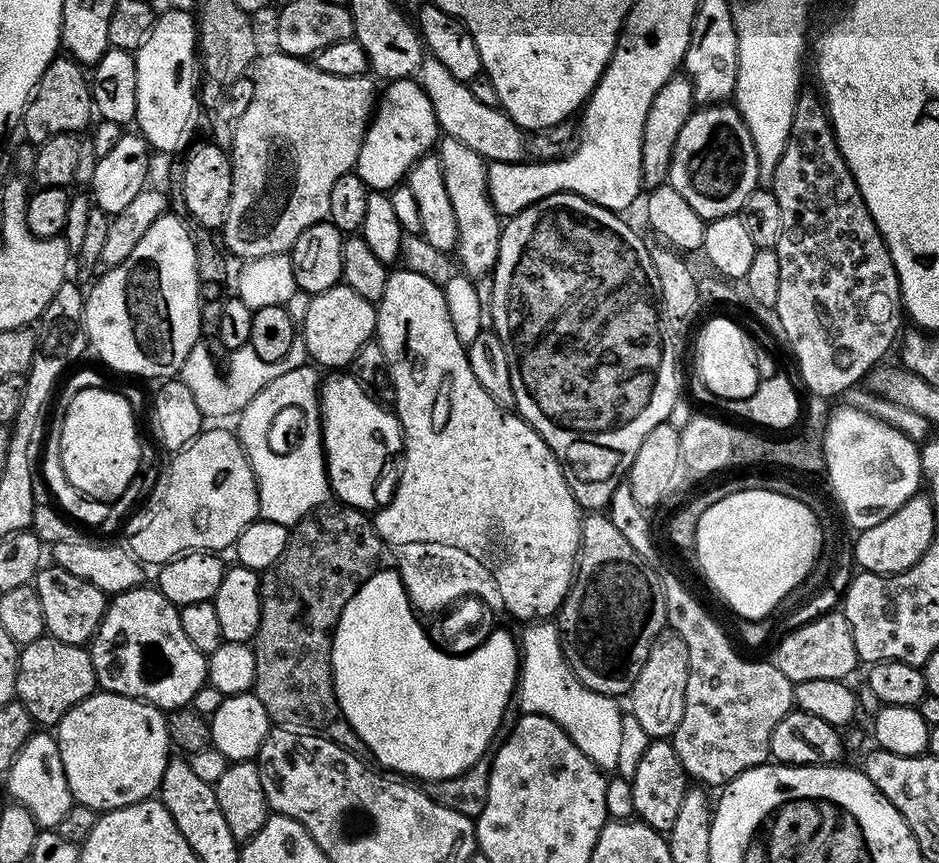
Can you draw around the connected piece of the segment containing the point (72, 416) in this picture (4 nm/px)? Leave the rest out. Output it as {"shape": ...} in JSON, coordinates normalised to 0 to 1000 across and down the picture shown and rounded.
{"shape":[[[95,447],[83,457],[79,457],[71,465],[72,474],[68,477],[68,487],[64,491],[66,498],[66,517],[64,530],[66,531],[66,545],[70,554],[87,572],[92,572],[101,579],[118,582],[138,563],[138,554],[149,539],[150,506],[145,506],[145,482],[141,479],[141,468],[128,454],[118,454],[115,450],[102,450]]]}

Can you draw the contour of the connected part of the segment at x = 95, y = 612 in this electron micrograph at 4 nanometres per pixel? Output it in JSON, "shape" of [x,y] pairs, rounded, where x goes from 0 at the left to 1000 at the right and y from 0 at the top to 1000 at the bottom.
{"shape":[[[58,652],[39,662],[36,680],[45,701],[48,733],[62,739],[62,744],[93,747],[106,729],[111,709],[115,706],[116,692],[113,687],[92,674],[92,670],[82,670],[80,665],[75,665],[75,660],[66,660]]]}

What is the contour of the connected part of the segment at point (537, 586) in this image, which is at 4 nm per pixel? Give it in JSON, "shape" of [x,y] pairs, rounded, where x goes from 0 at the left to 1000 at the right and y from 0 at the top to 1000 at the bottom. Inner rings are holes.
{"shape":[[[433,313],[419,314],[411,327],[411,341],[407,341],[407,345],[403,350],[398,389],[411,410],[415,450],[422,453],[420,476],[422,486],[426,488],[426,498],[430,502],[428,516],[430,543],[426,547],[426,557],[423,559],[413,584],[406,583],[399,590],[400,620],[406,621],[410,630],[414,633],[440,630],[441,628],[466,628],[471,632],[483,633],[496,642],[501,642],[503,649],[523,664],[531,687],[535,688],[536,706],[539,709],[542,708],[547,717],[558,718],[557,721],[579,721],[591,715],[592,710],[596,708],[603,688],[609,681],[618,643],[618,610],[620,606],[620,590],[607,568],[604,554],[601,553],[600,540],[592,534],[592,528],[586,521],[586,517],[581,517],[579,509],[553,480],[536,473],[534,468],[526,466],[526,461],[522,461],[522,457],[518,457],[518,452],[513,452],[509,438],[505,438],[505,429],[501,429],[498,404],[488,392],[488,387],[483,387],[483,373],[479,373],[479,364],[475,359],[472,333],[452,322],[449,317]]]}

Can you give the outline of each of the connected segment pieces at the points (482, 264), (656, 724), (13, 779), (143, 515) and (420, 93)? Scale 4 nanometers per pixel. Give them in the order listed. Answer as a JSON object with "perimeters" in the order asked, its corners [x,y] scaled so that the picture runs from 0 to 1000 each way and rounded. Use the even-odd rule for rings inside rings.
{"perimeters":[[[[470,156],[468,159],[466,166],[463,168],[462,178],[469,185],[469,191],[471,192],[471,207],[475,211],[475,225],[479,229],[479,239],[483,239],[483,253],[488,256],[488,280],[486,282],[483,289],[485,300],[488,302],[490,300],[490,306],[492,309],[493,319],[502,320],[504,322],[512,322],[511,320],[519,321],[523,316],[524,312],[528,308],[528,300],[530,299],[530,290],[532,289],[532,270],[535,268],[535,251],[531,246],[528,244],[527,239],[524,238],[523,232],[520,231],[520,190],[518,187],[506,176],[506,174],[501,174],[501,169],[494,168],[493,165],[488,165],[488,160],[479,160],[475,156]]],[[[715,730],[704,732],[694,746],[692,758],[684,772],[684,781],[675,790],[671,803],[671,827],[679,832],[692,855],[711,855],[726,837],[726,823],[731,813],[731,786],[733,784],[733,754],[731,744]]],[[[38,846],[19,869],[6,896],[9,918],[16,930],[23,933],[36,948],[39,961],[58,962],[70,939],[79,930],[75,906],[70,906],[70,892],[66,892],[66,874],[60,863],[59,852],[51,846]]],[[[226,496],[214,499],[213,504],[209,505],[200,513],[200,516],[182,530],[183,533],[179,538],[179,543],[171,546],[166,553],[166,562],[162,565],[162,574],[157,576],[155,582],[150,583],[135,599],[134,608],[141,616],[145,616],[134,627],[135,634],[138,636],[142,644],[149,650],[150,655],[169,656],[185,644],[195,644],[198,640],[212,637],[214,640],[228,640],[231,642],[237,641],[237,635],[246,636],[251,629],[251,625],[258,619],[258,614],[262,614],[262,610],[266,610],[277,598],[277,583],[275,582],[275,568],[273,567],[273,550],[268,548],[268,541],[264,534],[264,528],[260,525],[259,517],[256,516],[256,506],[250,499],[242,501],[239,496]]],[[[413,100],[410,101],[413,102],[410,107],[408,103],[404,108],[392,154],[381,174],[377,198],[396,220],[416,220],[423,217],[431,207],[435,196],[462,167],[461,149],[457,140],[447,139],[447,121],[449,125],[449,117],[453,115],[452,103],[446,100],[430,101],[435,100]]]]}

